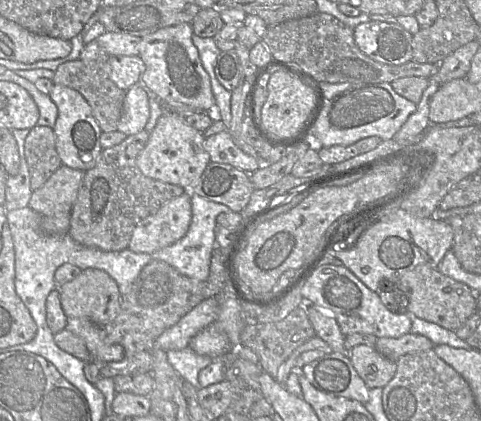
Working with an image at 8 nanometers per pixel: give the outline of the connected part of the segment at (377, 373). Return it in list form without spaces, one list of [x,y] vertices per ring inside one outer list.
[[[361,344],[348,353],[357,373],[370,389],[383,388],[396,373],[396,361],[384,357],[375,347]]]

